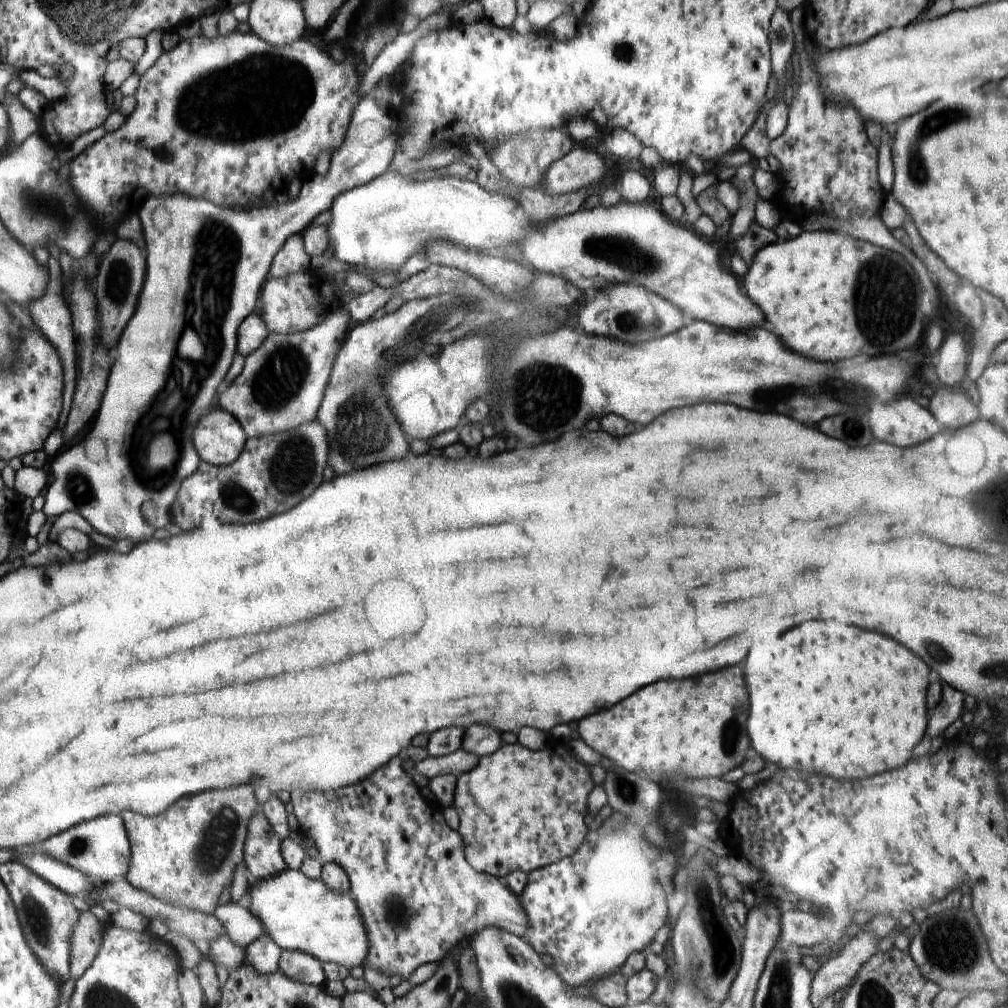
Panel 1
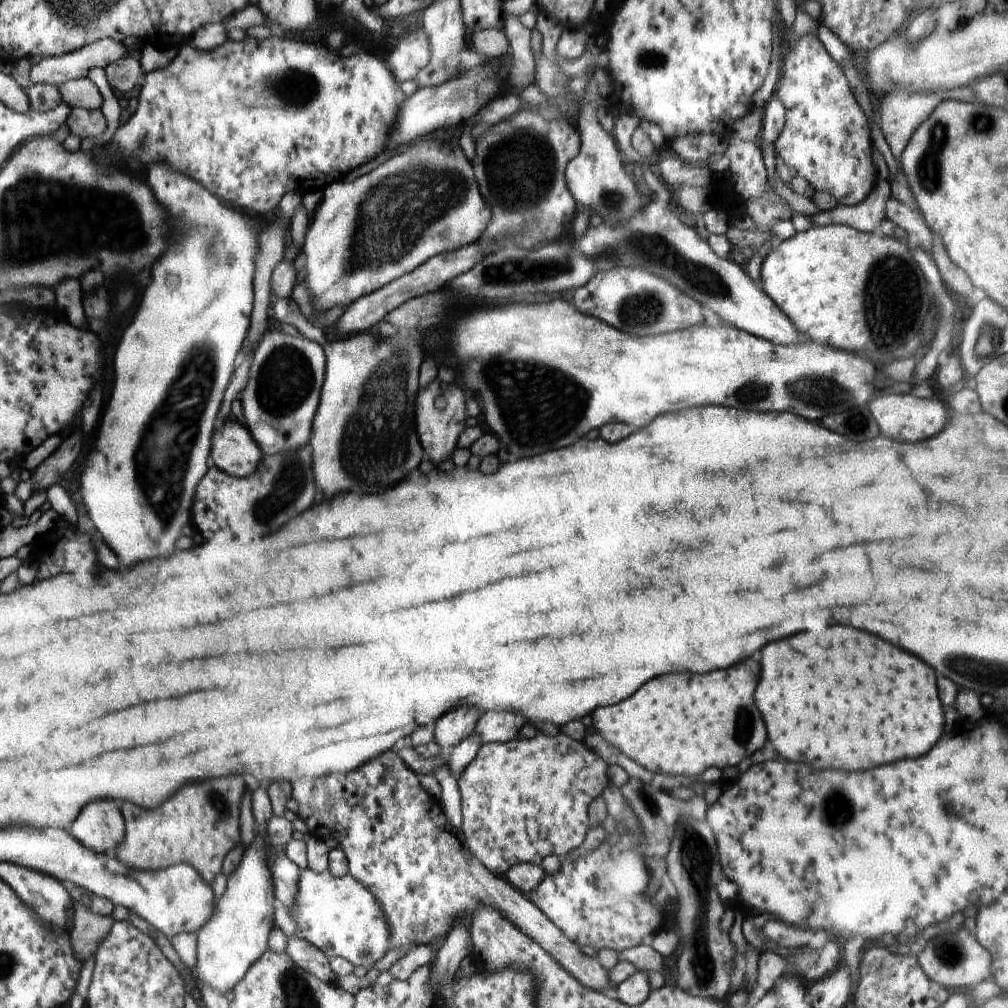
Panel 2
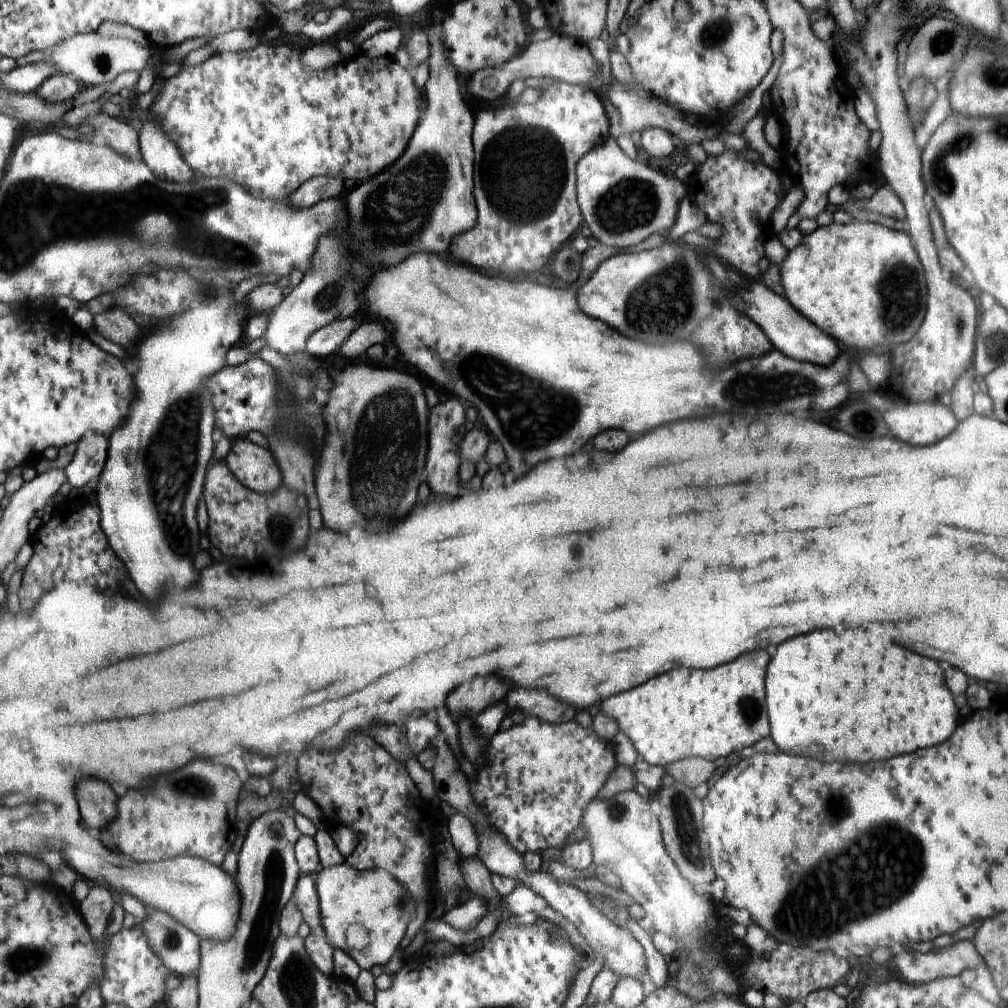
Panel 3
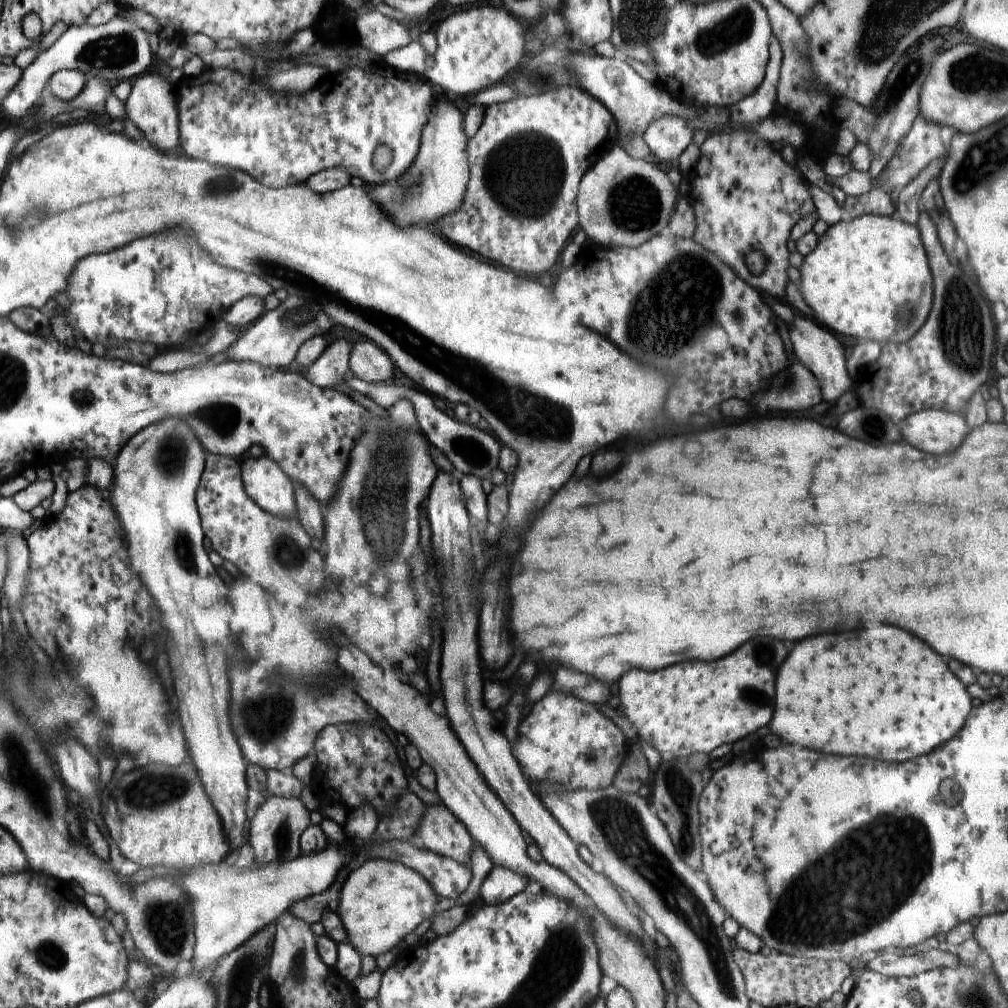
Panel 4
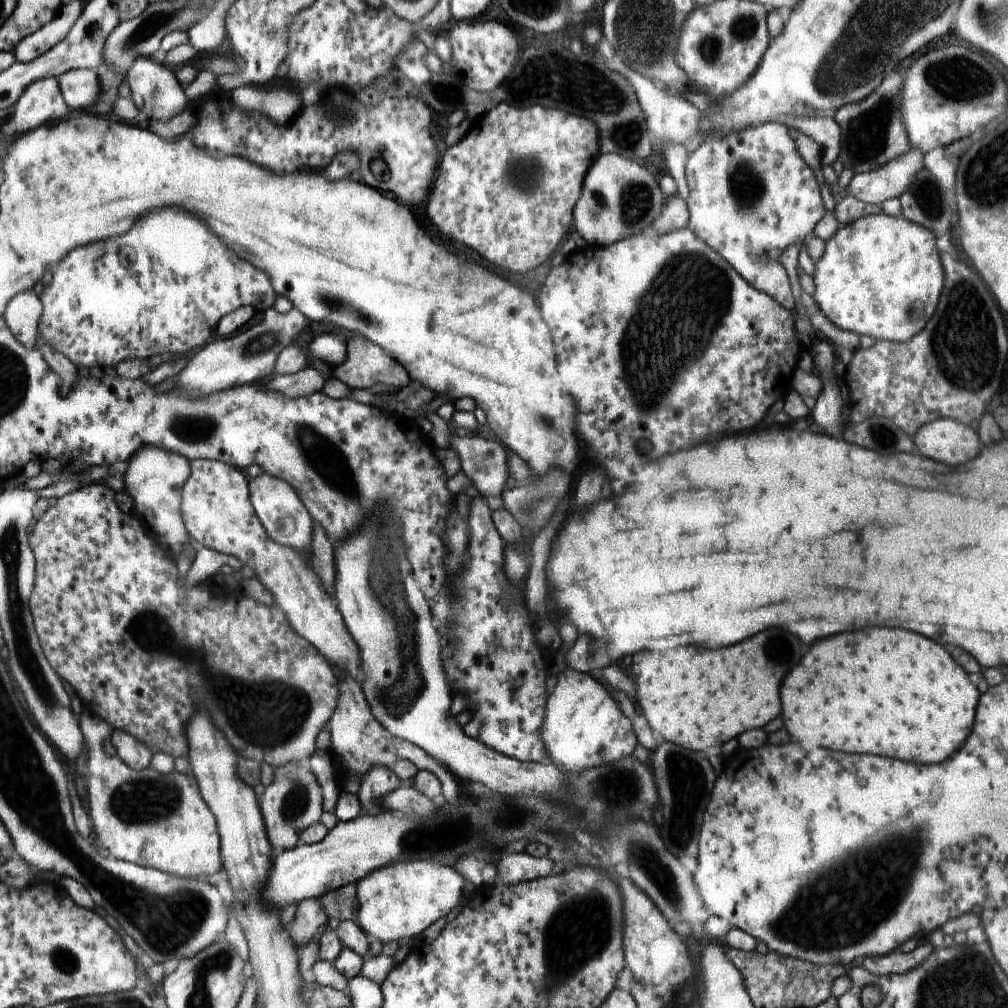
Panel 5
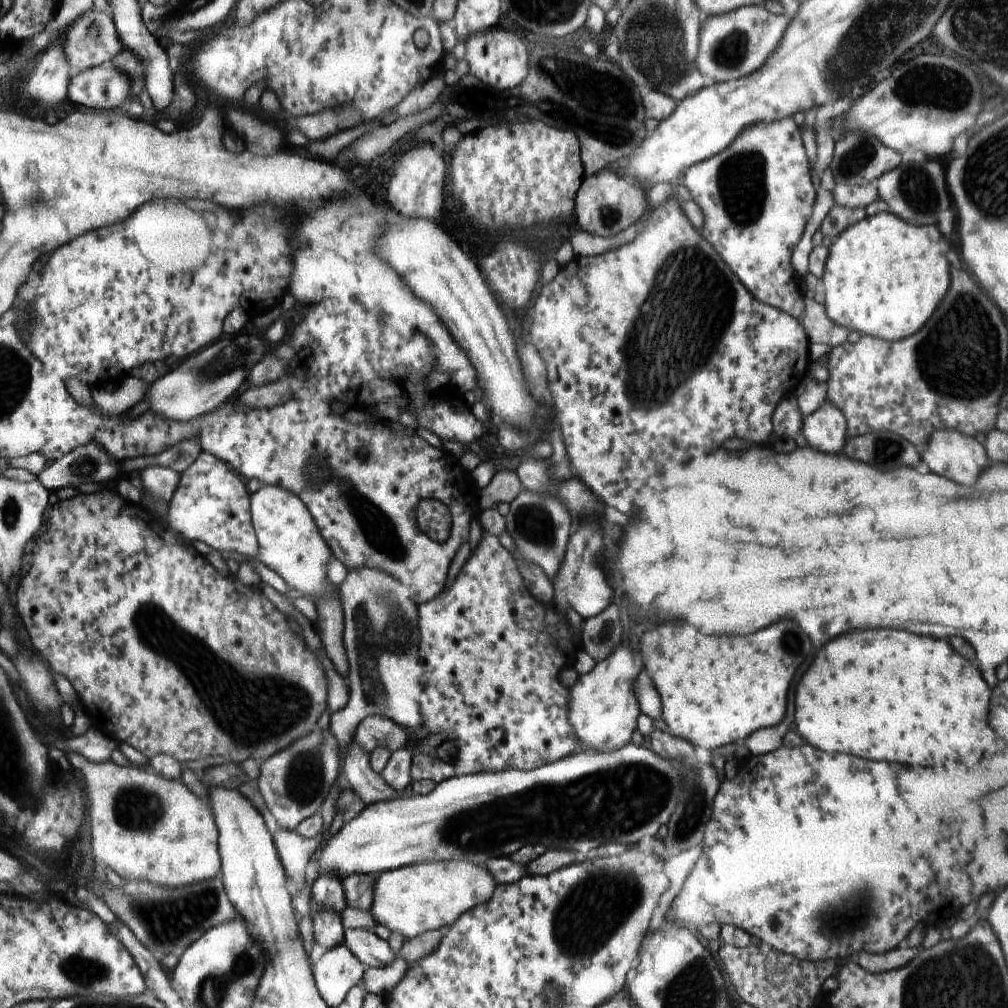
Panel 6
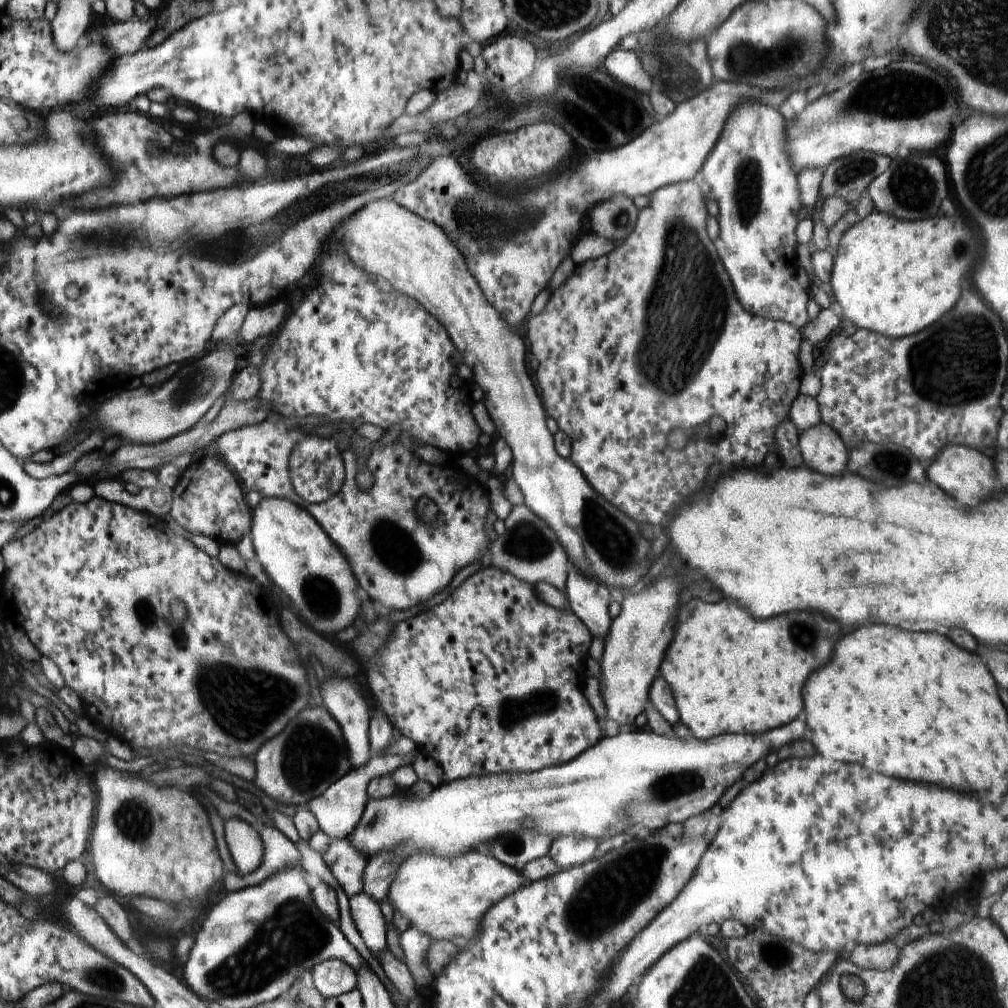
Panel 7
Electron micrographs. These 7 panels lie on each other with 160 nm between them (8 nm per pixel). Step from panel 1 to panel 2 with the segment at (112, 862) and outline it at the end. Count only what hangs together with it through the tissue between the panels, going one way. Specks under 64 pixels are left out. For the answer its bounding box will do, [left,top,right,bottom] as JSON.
[70,800,125,854]

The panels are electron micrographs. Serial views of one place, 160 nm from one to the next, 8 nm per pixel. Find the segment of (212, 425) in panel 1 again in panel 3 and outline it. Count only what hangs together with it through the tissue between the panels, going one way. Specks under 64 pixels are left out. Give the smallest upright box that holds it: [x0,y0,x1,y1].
[224,438,284,493]

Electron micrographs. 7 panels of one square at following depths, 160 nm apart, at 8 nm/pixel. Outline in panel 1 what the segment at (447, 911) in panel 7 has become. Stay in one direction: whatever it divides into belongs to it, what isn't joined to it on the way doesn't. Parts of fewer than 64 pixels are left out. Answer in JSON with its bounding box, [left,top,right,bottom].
[249,870,369,971]

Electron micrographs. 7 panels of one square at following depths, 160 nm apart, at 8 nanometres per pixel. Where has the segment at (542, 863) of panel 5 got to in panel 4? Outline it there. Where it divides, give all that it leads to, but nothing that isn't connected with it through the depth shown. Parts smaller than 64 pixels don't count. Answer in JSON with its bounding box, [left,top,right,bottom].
[480,866,530,904]

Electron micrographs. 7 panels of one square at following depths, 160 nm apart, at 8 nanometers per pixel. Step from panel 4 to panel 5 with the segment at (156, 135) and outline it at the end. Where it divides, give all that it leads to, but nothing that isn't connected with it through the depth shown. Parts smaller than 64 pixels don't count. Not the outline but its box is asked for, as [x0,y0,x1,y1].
[125,56,188,120]

